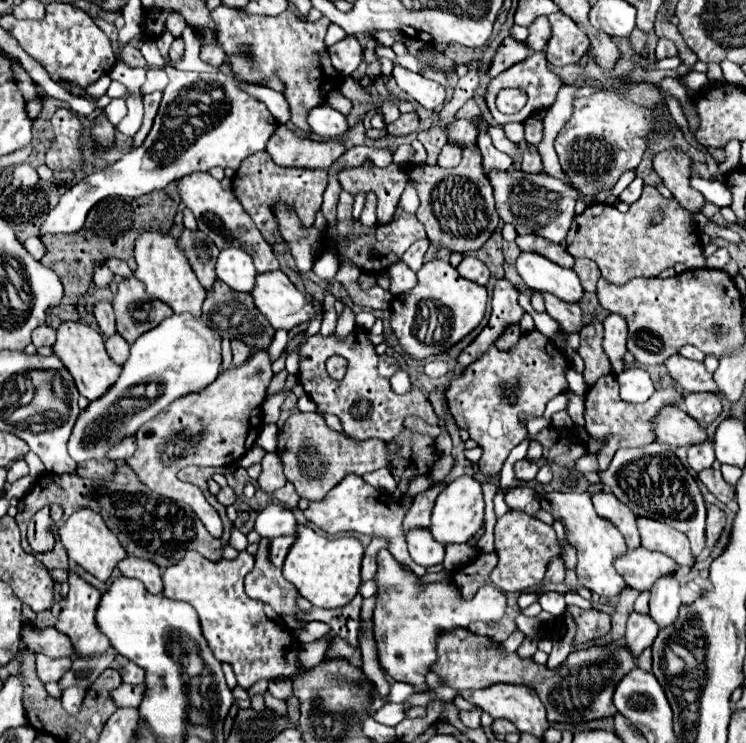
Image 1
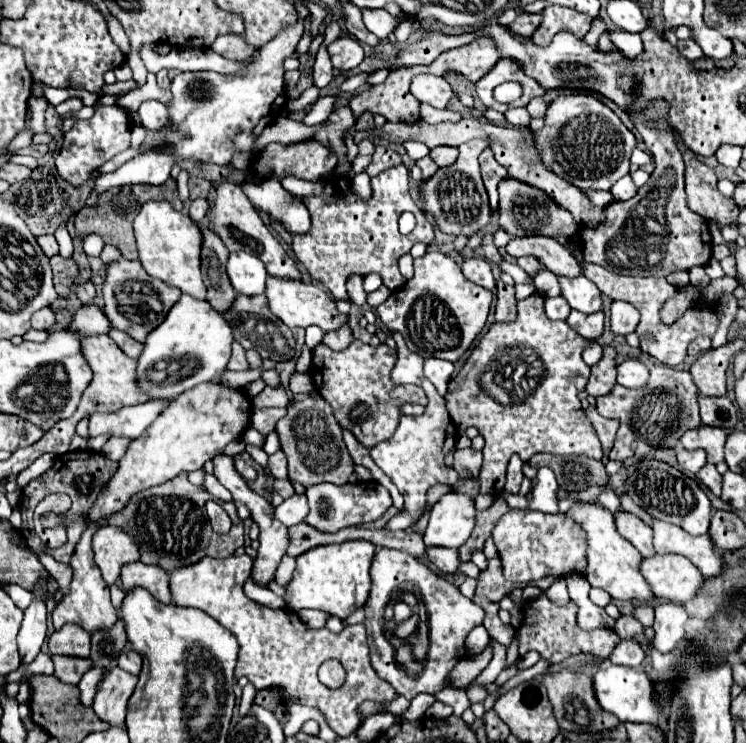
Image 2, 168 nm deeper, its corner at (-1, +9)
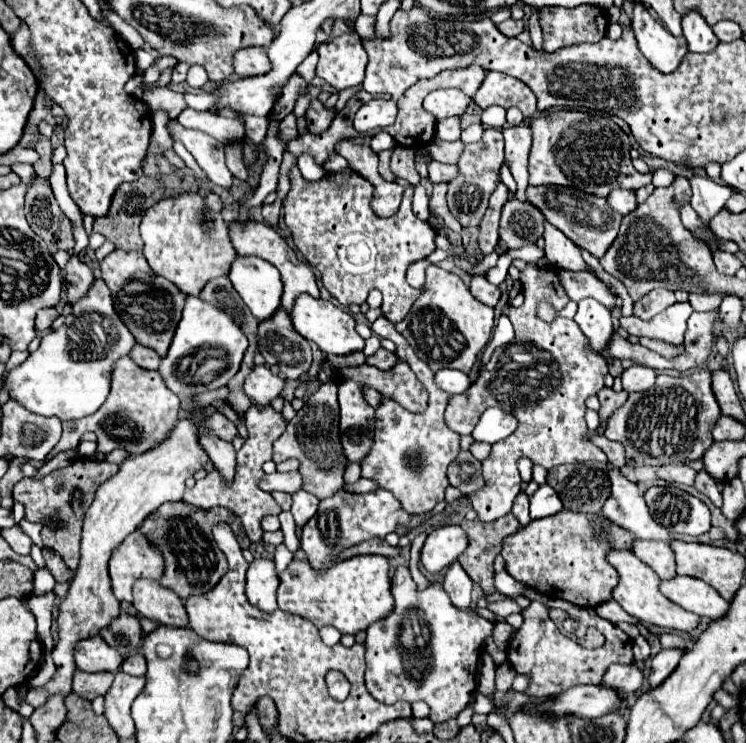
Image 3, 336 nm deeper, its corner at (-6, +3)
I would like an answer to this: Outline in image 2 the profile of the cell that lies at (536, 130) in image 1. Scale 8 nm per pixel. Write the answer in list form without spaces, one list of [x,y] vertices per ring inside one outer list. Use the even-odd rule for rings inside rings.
[[[513,108],[513,110],[507,110],[505,112],[509,124],[513,126],[519,126],[519,128],[529,128],[529,122],[531,122],[531,114],[527,112],[527,108]]]

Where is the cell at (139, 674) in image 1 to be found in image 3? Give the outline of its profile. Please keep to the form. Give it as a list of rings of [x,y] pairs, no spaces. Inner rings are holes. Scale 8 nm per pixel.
[[[142,654],[128,656],[122,664],[122,672],[130,674],[130,676],[144,676],[146,674],[146,658]]]

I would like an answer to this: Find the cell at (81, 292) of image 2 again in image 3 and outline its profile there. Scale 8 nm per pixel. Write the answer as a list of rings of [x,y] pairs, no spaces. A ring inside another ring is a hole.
[[[72,256],[70,262],[64,268],[64,280],[68,282],[66,284],[66,298],[68,298],[68,302],[76,302],[78,298],[82,298],[82,294],[88,292],[86,288],[92,286],[94,274],[90,272],[90,268],[86,264],[82,264],[78,260],[78,256]]]

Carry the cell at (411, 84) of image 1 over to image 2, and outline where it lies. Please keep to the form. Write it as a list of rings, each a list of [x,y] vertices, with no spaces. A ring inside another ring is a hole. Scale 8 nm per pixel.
[[[417,74],[411,82],[411,94],[419,102],[427,102],[433,108],[445,108],[453,90],[443,76],[433,74]]]

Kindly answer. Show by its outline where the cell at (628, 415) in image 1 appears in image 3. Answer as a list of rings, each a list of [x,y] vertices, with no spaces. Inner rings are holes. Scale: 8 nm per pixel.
[[[702,368],[690,376],[658,374],[654,388],[628,396],[608,420],[604,436],[626,448],[626,464],[630,466],[664,466],[690,460],[702,460],[710,448],[712,428],[722,410],[712,392],[712,372]]]

